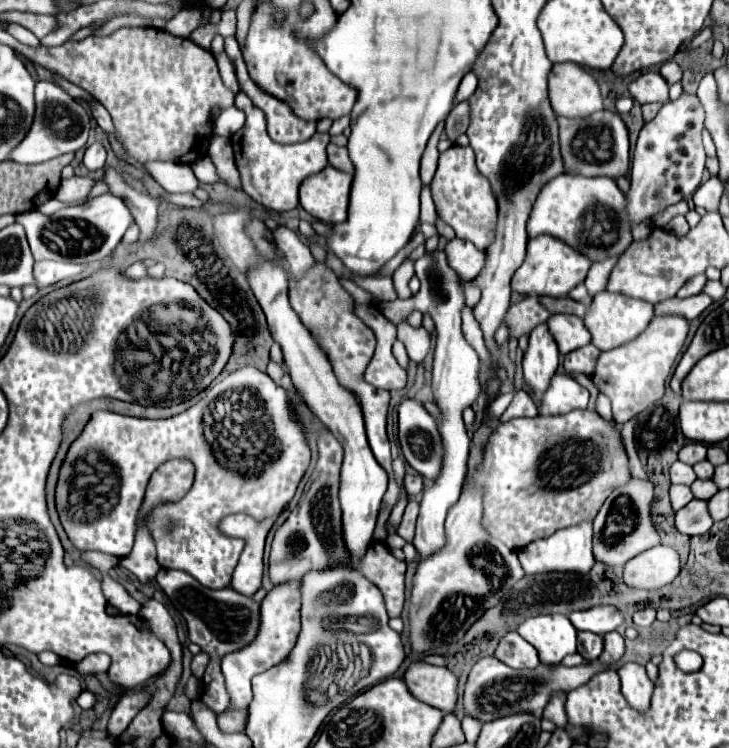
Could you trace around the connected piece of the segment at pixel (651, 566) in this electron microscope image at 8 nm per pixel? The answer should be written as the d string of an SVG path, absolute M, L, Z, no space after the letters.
M659 544L629 560L623 568L623 580L631 588L657 590L671 584L679 570L679 554L671 546Z

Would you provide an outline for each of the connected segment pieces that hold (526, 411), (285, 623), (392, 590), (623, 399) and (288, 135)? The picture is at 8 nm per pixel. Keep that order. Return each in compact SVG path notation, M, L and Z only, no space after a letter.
M525 390L515 392L515 398L513 398L513 402L509 404L509 408L503 412L501 422L509 422L509 420L521 418L521 416L527 416L527 418L537 416L537 406L535 406L533 398L531 398Z
M301 580L289 582L289 584L279 584L275 586L261 602L261 628L253 644L245 646L243 650L237 650L233 654L227 654L223 658L223 674L227 682L227 692L231 696L231 706L223 714L217 716L219 728L223 732L243 732L245 728L245 708L249 706L253 692L251 692L251 678L259 672L269 670L271 666L277 666L283 662L291 648L295 646L297 634L299 634L299 608L301 608Z
M371 544L363 556L359 570L383 592L387 612L391 618L397 618L403 610L405 600L405 568L407 564L393 558L385 544Z
M679 314L653 316L641 336L629 340L615 350L601 352L593 374L593 384L599 392L609 396L613 404L613 420L619 426L623 426L629 418L641 414L647 406L655 404L665 394L665 380L669 378L675 358L685 344L687 332L689 320Z
M233 36L225 38L225 54L229 56L235 70L239 72L237 82L241 86L241 92L245 92L257 108L263 108L265 118L267 118L267 132L275 142L293 144L293 142L303 142L315 134L315 122L299 120L287 104L265 94L263 90L259 90L255 86L255 82L249 78L247 66L243 62L243 56L239 50L239 44Z

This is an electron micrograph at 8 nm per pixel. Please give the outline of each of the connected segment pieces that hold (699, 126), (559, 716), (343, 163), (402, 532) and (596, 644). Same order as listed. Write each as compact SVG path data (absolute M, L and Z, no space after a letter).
M683 92L677 100L663 104L659 114L641 128L633 152L631 190L627 196L627 212L633 226L653 218L659 210L665 210L679 200L691 198L701 184L705 170L705 152L701 142L701 132L705 128L703 120L705 110L697 96Z
M557 692L557 694L549 700L549 704L545 706L543 718L555 722L557 726L565 726L567 716L565 716L565 694L563 694L563 692Z
M329 144L329 146L327 146L327 154L329 154L329 164L331 164L333 168L353 174L353 162L349 160L347 148L339 148L339 146L335 146L335 144Z
M415 498L409 500L405 514L403 514L401 523L397 529L397 533L406 541L412 542L415 536L415 520L417 520L417 512L419 512L419 504L415 502Z
M579 632L579 648L577 652L585 658L585 660L597 660L599 654L603 652L603 638L593 634L593 632Z

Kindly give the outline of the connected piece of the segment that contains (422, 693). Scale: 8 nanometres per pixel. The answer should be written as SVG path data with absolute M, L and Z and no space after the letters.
M411 662L403 680L417 700L433 704L433 708L443 712L453 712L457 704L457 676L451 670L425 662Z

